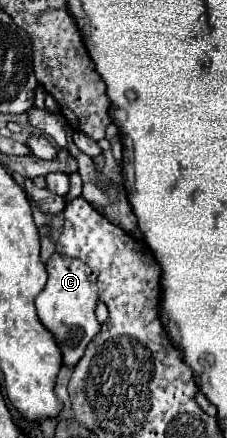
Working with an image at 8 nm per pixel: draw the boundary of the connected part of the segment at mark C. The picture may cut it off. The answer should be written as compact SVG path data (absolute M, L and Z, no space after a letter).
M53 252L47 260L47 272L49 280L41 294L35 298L39 320L47 326L47 330L53 332L57 338L61 350L63 350L63 362L67 366L75 366L79 358L83 356L87 344L91 338L99 332L101 324L95 318L95 306L97 306L97 274L81 260L63 256L59 252Z

